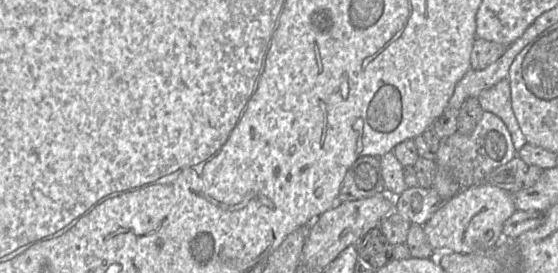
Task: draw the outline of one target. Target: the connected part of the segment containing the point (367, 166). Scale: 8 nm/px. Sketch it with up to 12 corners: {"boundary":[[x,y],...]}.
{"boundary":[[362,156],[341,184],[338,202],[385,193],[380,158]]}

